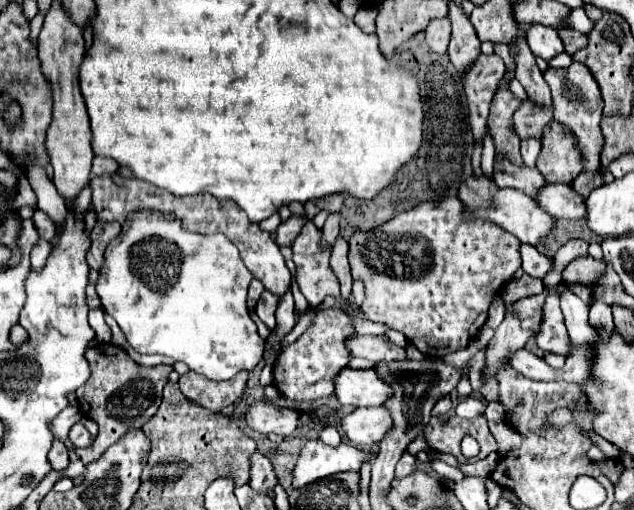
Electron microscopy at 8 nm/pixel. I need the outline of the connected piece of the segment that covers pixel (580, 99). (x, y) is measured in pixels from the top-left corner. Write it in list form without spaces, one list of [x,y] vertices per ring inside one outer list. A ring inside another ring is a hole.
[[[575,61],[567,69],[549,69],[545,73],[545,81],[549,83],[551,93],[553,93],[553,121],[565,125],[565,129],[569,129],[569,133],[575,135],[583,169],[599,171],[601,169],[599,153],[603,147],[603,135],[599,129],[599,121],[601,121],[603,103],[601,103],[601,93],[599,93],[599,87],[597,87],[591,71],[585,69],[583,63]]]

